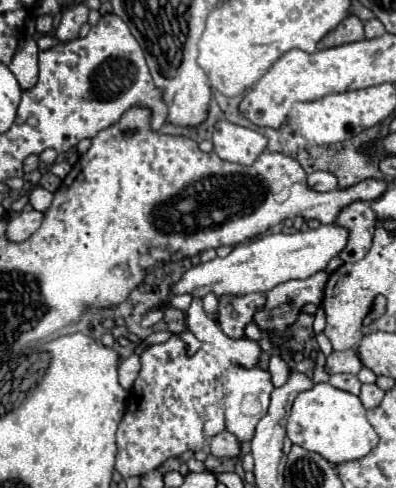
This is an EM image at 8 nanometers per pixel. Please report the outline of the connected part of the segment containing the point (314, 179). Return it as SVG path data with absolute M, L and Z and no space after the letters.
M317 170L317 172L311 172L307 176L307 186L317 190L317 192L329 192L329 190L337 188L337 178L333 174L329 174L329 172Z

